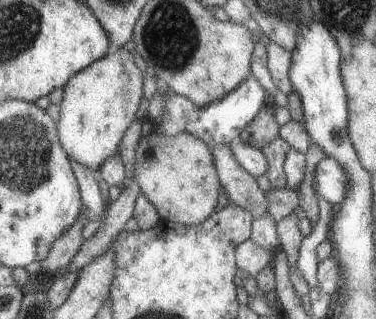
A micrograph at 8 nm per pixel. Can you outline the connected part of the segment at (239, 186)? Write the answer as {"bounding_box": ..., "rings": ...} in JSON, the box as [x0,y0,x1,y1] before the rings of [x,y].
{"bounding_box":[210,145,272,219],"rings":[[[229,145],[210,148],[222,192],[232,205],[248,211],[252,219],[272,215],[264,193],[256,184],[256,177],[246,173],[234,159]]]}

